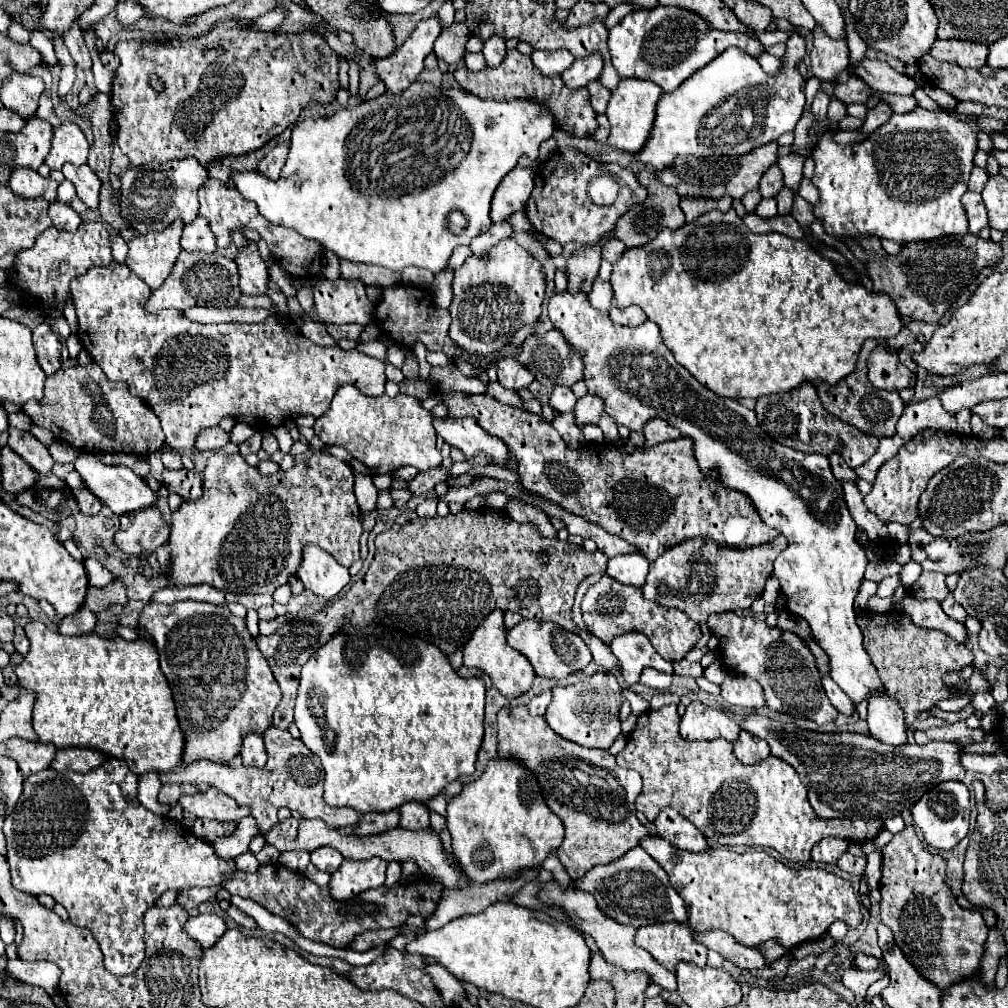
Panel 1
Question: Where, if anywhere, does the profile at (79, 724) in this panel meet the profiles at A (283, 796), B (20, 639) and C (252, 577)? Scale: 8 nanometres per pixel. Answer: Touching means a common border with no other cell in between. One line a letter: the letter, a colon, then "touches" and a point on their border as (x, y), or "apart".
A: touches (170, 769)
B: touches (27, 639)
C: apart

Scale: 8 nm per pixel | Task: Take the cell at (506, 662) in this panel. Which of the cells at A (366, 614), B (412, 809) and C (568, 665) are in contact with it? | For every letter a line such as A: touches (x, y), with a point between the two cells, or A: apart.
A: touches (480, 623)
B: apart
C: touches (520, 652)

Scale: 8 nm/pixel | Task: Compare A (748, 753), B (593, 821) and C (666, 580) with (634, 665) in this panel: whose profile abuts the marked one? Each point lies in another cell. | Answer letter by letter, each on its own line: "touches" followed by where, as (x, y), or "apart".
A: apart
B: apart
C: apart

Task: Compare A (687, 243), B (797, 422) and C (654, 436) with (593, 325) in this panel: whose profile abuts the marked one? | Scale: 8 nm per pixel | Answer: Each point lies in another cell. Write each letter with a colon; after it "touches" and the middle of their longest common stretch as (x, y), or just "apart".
A: touches (683, 366)
B: touches (782, 443)
C: touches (666, 422)

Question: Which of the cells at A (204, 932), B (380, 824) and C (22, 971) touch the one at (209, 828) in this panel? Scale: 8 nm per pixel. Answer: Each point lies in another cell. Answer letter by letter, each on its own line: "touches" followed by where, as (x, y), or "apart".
A: apart
B: apart
C: apart

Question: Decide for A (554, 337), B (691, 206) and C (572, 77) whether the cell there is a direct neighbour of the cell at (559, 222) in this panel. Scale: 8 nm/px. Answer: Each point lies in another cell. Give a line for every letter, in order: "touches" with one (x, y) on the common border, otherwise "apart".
A: apart
B: apart
C: apart

